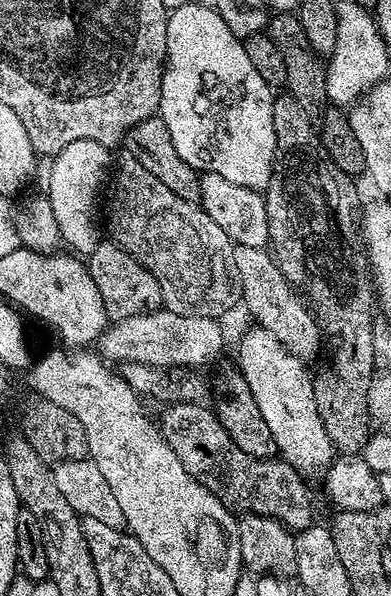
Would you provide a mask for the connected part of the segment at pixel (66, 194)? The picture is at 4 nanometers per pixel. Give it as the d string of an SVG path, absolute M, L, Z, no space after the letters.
M91 139L84 141L72 141L72 145L64 148L59 155L53 156L50 167L50 191L48 190L48 198L52 205L52 213L56 213L56 225L62 234L62 243L65 244L71 252L77 253L79 256L88 257L96 249L96 245L103 242L104 231L98 228L98 198L102 195L102 186L107 186L108 176L112 171L112 163L110 167L111 148L100 145Z

